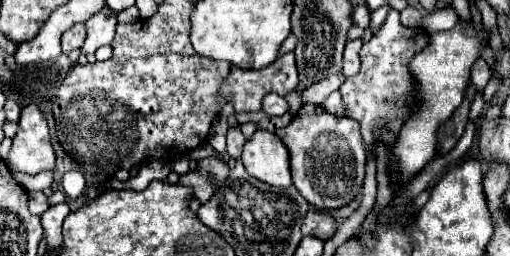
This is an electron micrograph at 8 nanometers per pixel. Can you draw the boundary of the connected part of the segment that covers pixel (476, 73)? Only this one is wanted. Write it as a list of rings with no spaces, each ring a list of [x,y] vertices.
[[[479,58],[471,69],[471,81],[476,87],[476,92],[474,97],[480,90],[483,90],[487,85],[491,77],[491,71],[488,64],[482,59]]]

